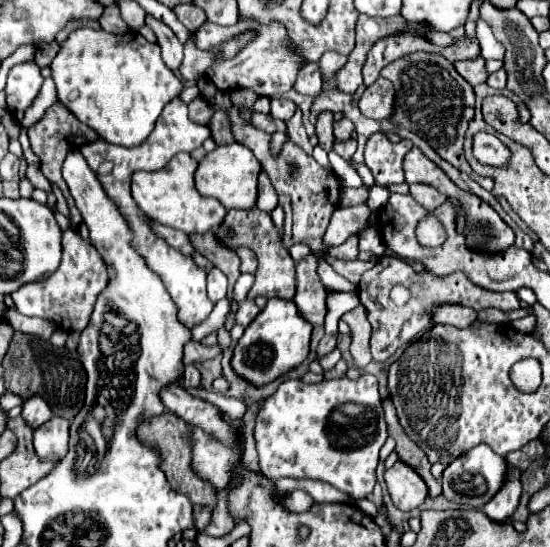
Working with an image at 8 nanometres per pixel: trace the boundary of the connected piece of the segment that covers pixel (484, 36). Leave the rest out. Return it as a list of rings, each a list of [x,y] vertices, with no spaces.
[[[478,18],[476,20],[476,38],[480,44],[480,56],[486,60],[502,60],[504,58],[504,46],[494,38],[494,34],[490,32],[490,26],[486,20]]]

